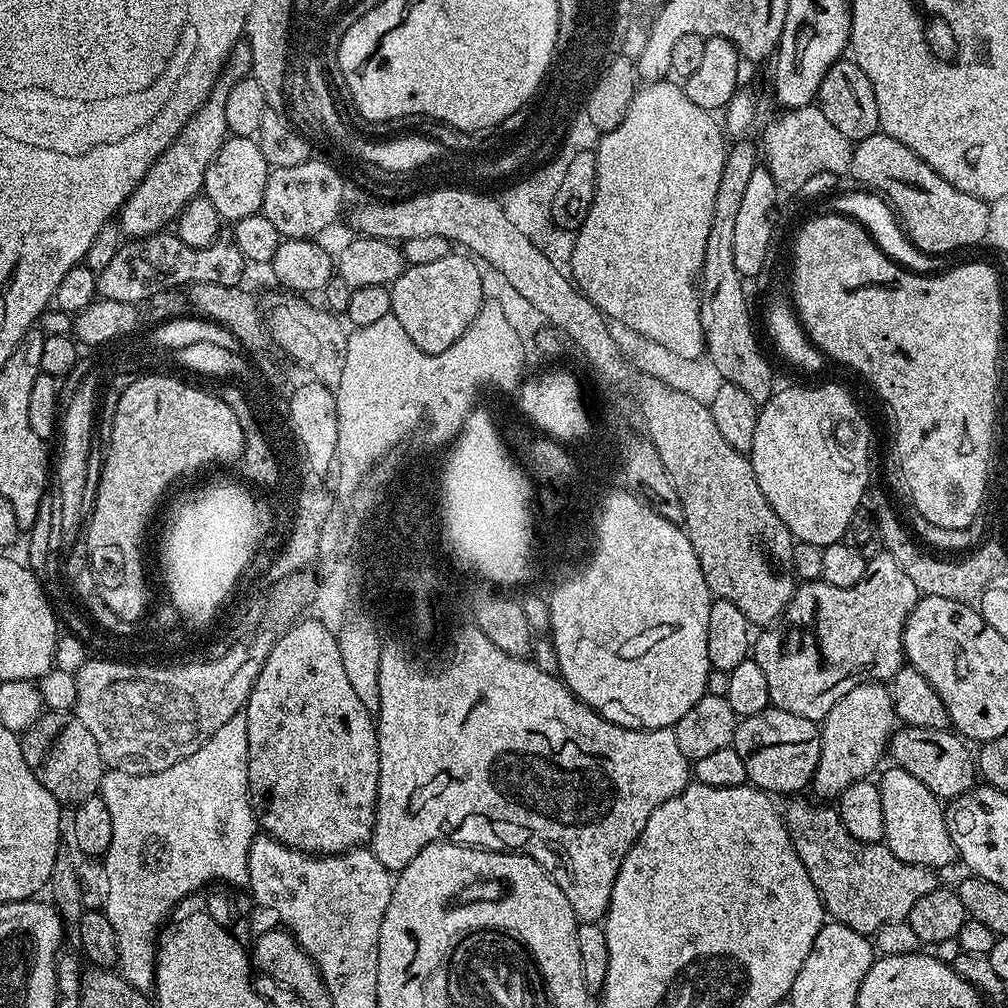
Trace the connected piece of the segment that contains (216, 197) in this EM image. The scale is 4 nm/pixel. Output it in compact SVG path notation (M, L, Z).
M229 135L206 170L202 195L214 202L214 210L218 210L221 221L235 222L255 216L262 206L269 171L266 158L262 158L260 145L253 137Z

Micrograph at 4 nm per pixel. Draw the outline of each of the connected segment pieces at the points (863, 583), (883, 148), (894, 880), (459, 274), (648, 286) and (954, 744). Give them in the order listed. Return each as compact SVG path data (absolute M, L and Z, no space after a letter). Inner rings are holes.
M887 554L868 561L866 575L854 586L839 588L821 579L801 583L782 617L784 633L780 636L779 627L768 626L754 640L754 659L766 673L771 707L820 722L834 706L834 702L838 702L846 686L865 682L891 682L898 670L905 667L904 627L921 595L910 574L906 574L895 558Z
M876 131L872 137L858 141L852 149L852 167L850 176L857 180L857 185L871 190L886 198L895 214L902 221L903 229L908 239L916 244L917 248L929 254L947 254L955 248L968 248L985 239L989 205L983 200L974 198L946 182L942 174L938 174L914 150L902 146L898 138L890 138L885 132Z
M804 798L793 799L796 801L783 809L784 824L798 858L802 858L802 866L806 866L806 874L810 874L810 882L814 882L818 890L825 913L835 923L850 926L850 930L863 936L875 937L882 926L907 921L914 902L926 898L926 894L938 887L933 869L902 862L883 842L858 842L858 838L842 826L835 807L819 808L800 799Z
M449 254L446 258L438 258L438 262L405 267L402 275L390 285L391 315L402 322L402 330L410 334L410 342L423 352L438 354L454 346L480 313L486 287L486 281L480 277L481 265L471 255L460 255L464 256Z
M665 78L655 82L648 82L637 91L635 98L630 102L630 110L626 110L626 118L622 118L622 122L613 130L613 132L606 133L601 138L601 145L598 146L598 178L596 179L596 193L594 194L594 202L590 206L590 214L586 214L586 222L582 222L579 231L575 233L574 239L576 241L572 244L572 272L570 268L570 276L577 288L588 297L590 302L594 302L596 307L604 313L607 319L618 319L621 322L626 322L626 326L638 331L638 333L645 335L646 338L652 338L656 342L662 342L676 352L684 353L684 355L696 356L696 353L705 353L704 347L704 331L702 330L702 322L700 321L700 293L698 291L698 277L700 275L700 268L704 265L704 255L706 254L706 238L710 235L710 218L714 214L714 194L718 194L718 178L722 178L722 166L724 165L724 157L726 155L726 143L724 144L725 133L722 131L721 125L716 125L717 117L713 113L702 110L702 106L694 106L694 102L690 102L690 98L686 98L683 87L679 83L673 82L671 79Z
M901 727L893 732L890 741L890 760L895 767L906 770L910 774L914 774L914 778L918 778L918 782L922 782L922 786L926 786L926 790L930 790L942 802L951 802L959 798L964 792L969 792L978 780L978 764L968 753L969 745L955 731L937 730L935 728L910 728Z

